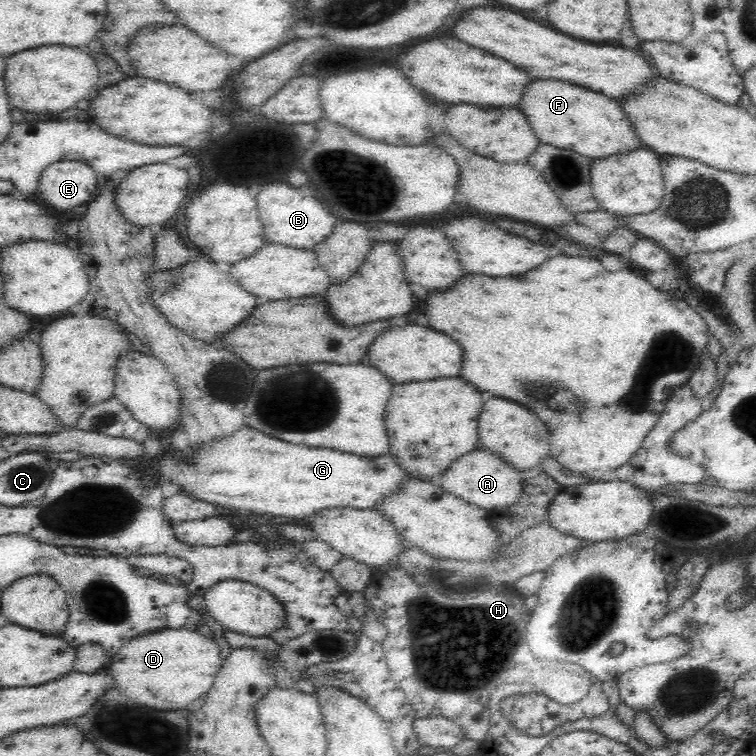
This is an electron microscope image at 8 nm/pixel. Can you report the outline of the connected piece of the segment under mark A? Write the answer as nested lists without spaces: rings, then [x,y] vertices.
[[[472,450],[466,456],[458,458],[437,481],[446,492],[493,514],[496,510],[514,504],[522,496],[522,480],[525,476],[525,473],[514,470],[510,464],[494,456],[492,452]]]

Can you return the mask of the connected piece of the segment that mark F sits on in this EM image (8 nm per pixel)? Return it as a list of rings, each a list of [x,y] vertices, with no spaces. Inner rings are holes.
[[[534,80],[524,90],[520,110],[528,116],[530,127],[540,142],[557,148],[572,149],[590,160],[624,155],[644,147],[636,138],[630,120],[616,100],[592,92],[589,88],[578,88],[576,84],[561,80]]]

